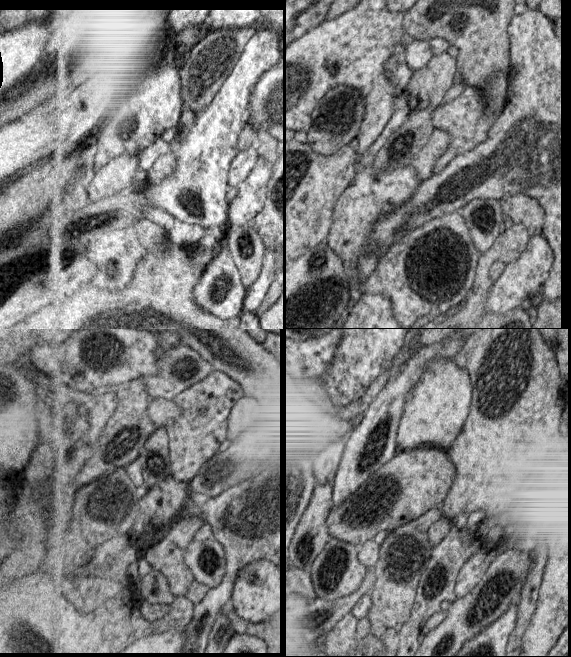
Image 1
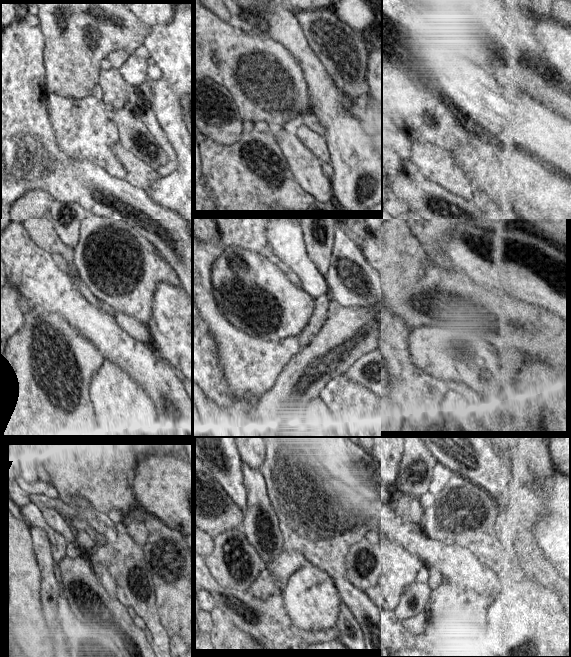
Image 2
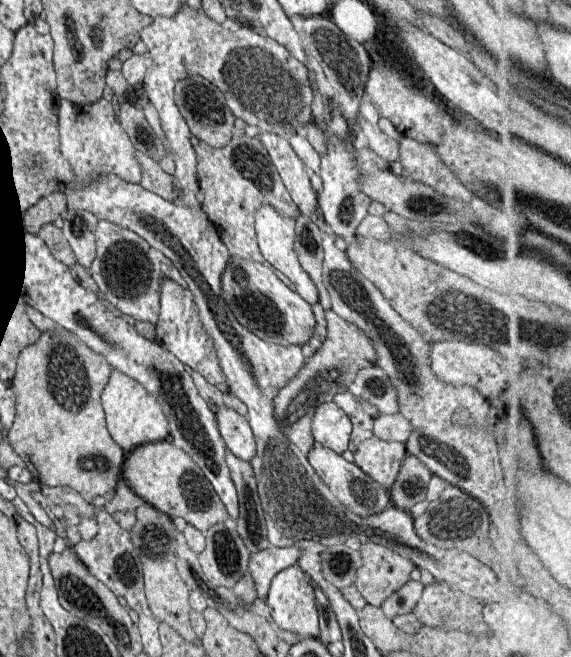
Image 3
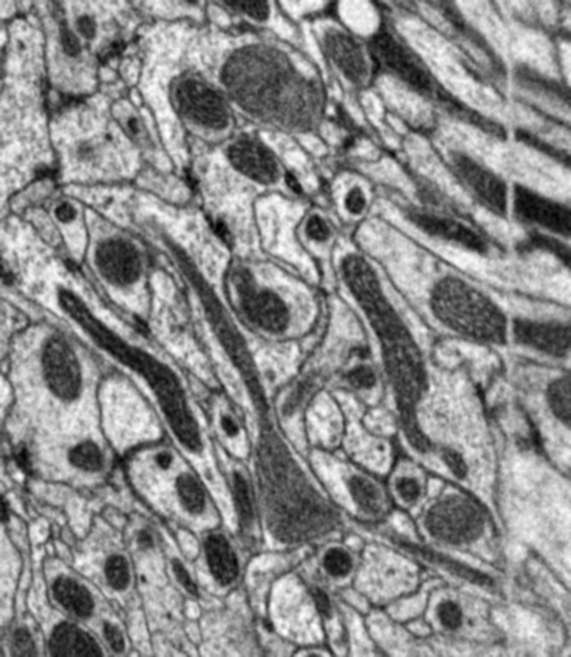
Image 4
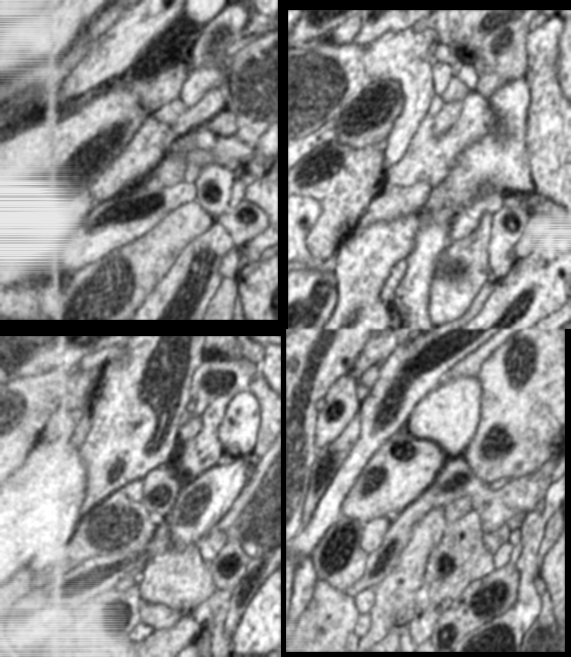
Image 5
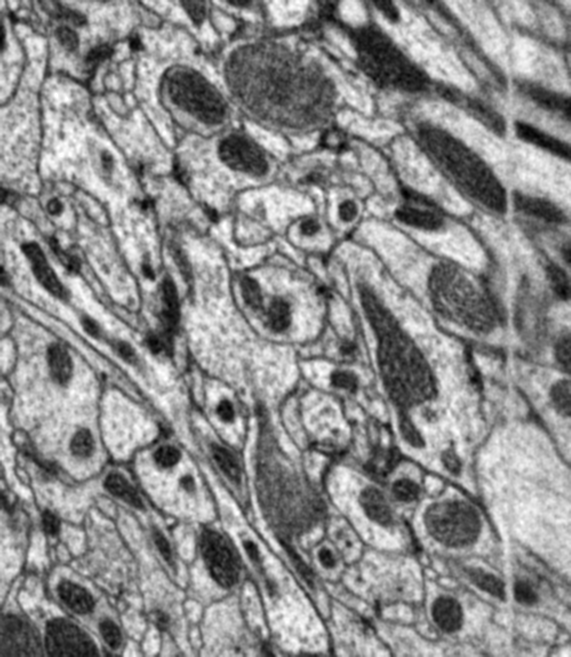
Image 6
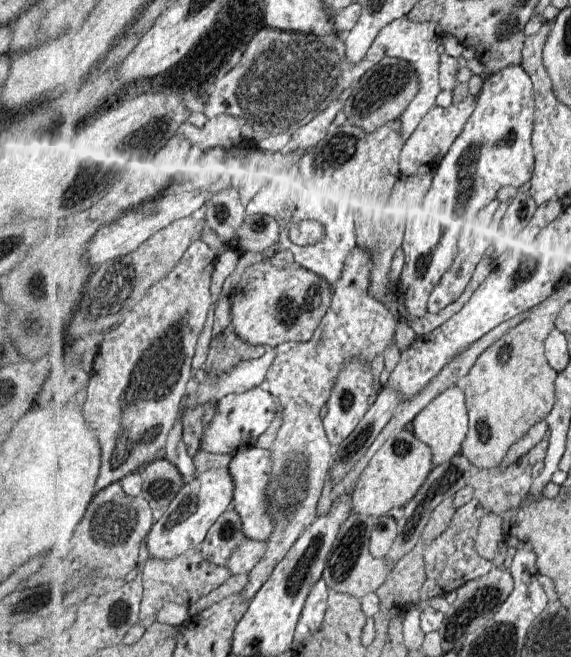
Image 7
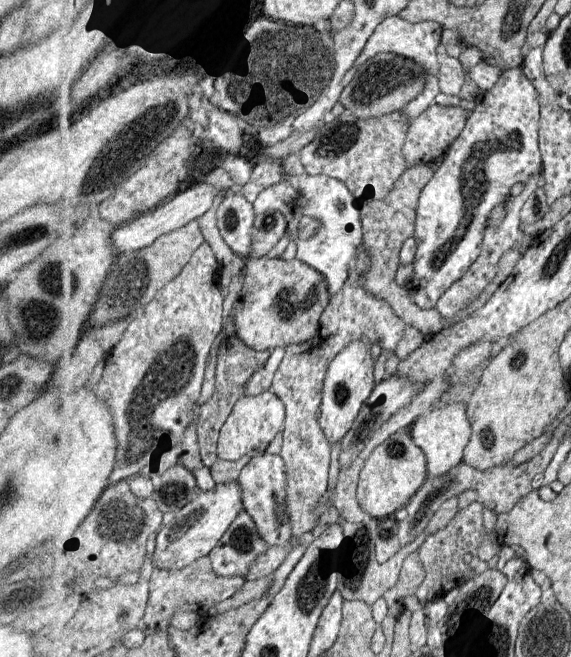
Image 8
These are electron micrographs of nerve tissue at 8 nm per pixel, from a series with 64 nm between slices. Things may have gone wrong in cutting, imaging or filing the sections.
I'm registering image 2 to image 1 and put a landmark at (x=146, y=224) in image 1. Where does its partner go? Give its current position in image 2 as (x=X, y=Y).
(x=416, y=215)

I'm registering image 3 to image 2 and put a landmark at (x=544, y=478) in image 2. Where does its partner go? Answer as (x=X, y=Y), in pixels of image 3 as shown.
(x=535, y=486)

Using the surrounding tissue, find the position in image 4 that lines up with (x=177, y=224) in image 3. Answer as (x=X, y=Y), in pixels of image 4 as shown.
(x=174, y=222)

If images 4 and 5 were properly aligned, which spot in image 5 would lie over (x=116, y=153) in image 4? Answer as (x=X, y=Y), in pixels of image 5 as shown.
(x=453, y=161)

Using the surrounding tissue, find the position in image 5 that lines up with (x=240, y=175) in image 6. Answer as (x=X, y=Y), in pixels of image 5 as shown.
(x=326, y=183)

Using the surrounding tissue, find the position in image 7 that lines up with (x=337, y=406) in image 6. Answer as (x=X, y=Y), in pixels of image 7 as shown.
(x=226, y=406)

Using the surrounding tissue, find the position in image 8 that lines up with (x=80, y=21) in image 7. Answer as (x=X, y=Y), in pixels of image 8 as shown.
(x=70, y=16)

